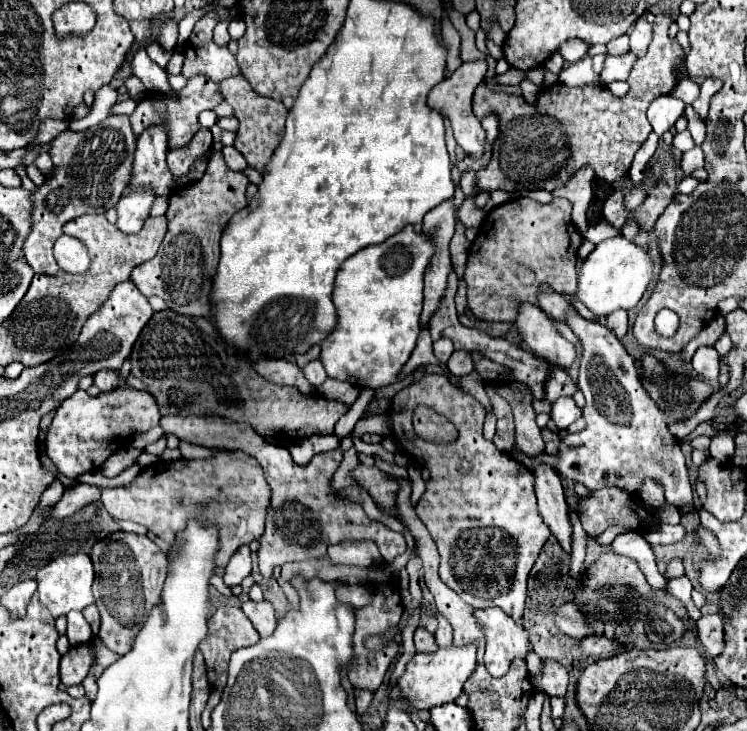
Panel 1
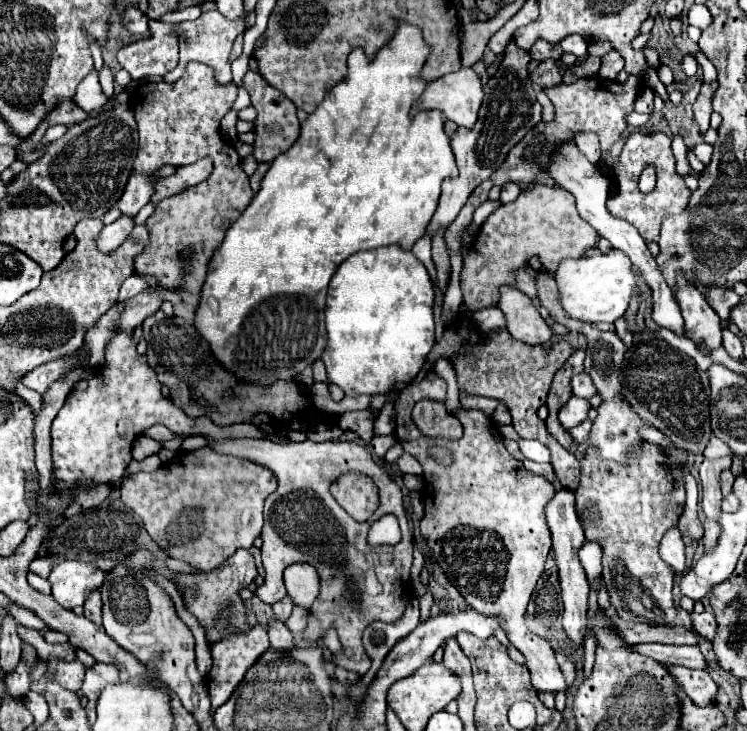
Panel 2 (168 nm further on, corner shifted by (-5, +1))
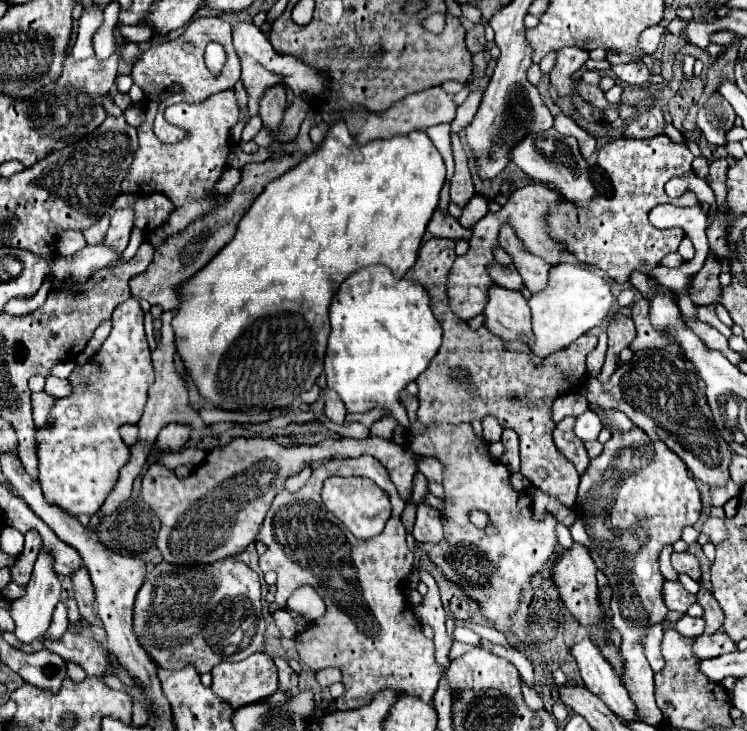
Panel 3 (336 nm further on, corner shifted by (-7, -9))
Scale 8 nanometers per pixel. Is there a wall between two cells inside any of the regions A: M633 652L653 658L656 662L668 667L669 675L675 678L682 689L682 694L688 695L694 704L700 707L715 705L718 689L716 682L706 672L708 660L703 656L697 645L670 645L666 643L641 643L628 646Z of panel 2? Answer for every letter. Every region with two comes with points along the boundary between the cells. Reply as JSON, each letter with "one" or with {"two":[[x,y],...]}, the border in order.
{"A":{"two":[[668,667],[670,665],[684,665],[690,668],[704,669]]}}

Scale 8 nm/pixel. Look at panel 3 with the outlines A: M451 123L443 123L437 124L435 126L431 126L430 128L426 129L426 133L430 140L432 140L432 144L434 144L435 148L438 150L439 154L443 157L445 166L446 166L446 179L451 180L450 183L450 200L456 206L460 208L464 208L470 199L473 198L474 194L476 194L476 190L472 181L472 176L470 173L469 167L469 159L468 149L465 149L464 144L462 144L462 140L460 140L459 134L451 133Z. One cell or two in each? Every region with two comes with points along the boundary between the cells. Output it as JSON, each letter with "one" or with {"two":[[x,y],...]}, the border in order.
{"A":{"two":[[451,133],[449,141],[451,143],[450,148],[454,164],[451,179]]}}

